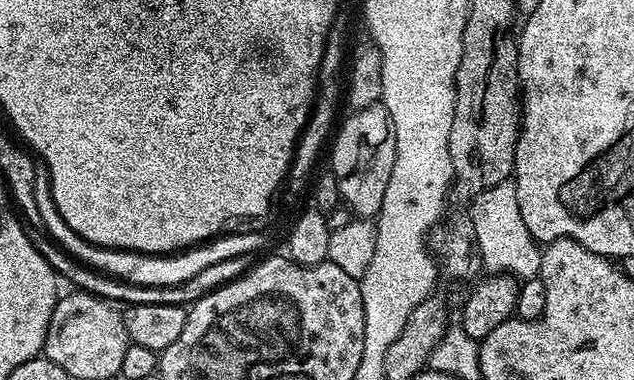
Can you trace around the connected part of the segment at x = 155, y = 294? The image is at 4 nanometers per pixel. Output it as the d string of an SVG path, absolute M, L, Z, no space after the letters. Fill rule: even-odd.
M39 240L37 242L38 250L46 258L46 262L53 267L55 273L61 275L65 280L67 277L74 284L71 286L77 287L79 290L87 293L96 293L98 296L106 298L107 301L121 303L126 307L139 304L140 296L138 297L138 293L143 293L141 296L152 303L168 303L169 305L181 305L183 307L189 306L191 303L199 301L206 293L211 293L214 289L219 289L221 285L227 285L229 281L235 281L237 277L241 277L243 273L250 270L256 263L255 258L250 253L242 253L238 257L224 259L220 263L212 263L212 267L204 267L204 271L192 275L192 279L184 279L175 285L143 285L139 289L139 286L131 285L129 281L103 275L101 272L79 263L75 258L63 252L53 240L45 240Z

